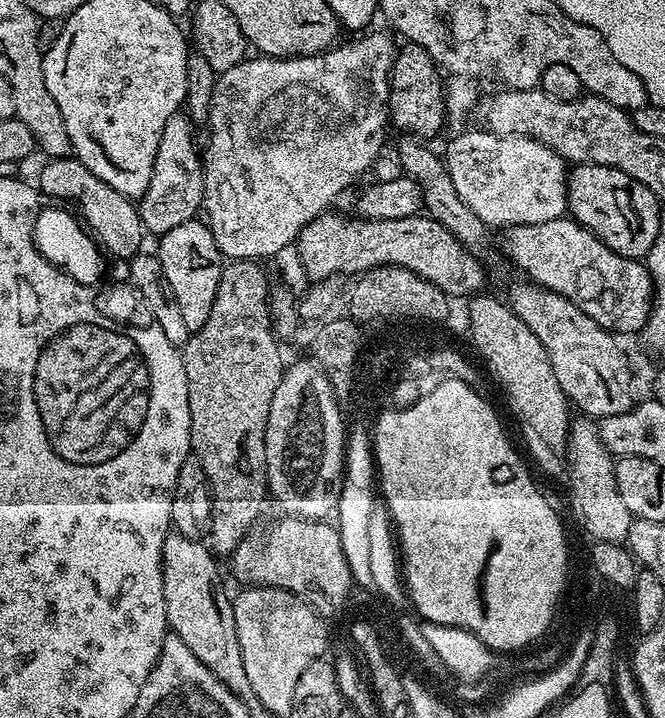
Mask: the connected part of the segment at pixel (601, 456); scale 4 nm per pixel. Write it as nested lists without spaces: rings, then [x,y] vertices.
[[[592,418],[573,419],[568,425],[570,459],[566,464],[568,476],[568,504],[576,515],[584,532],[596,542],[624,544],[630,534],[634,517],[618,490],[618,478],[614,478],[616,460],[600,437],[600,425]]]

